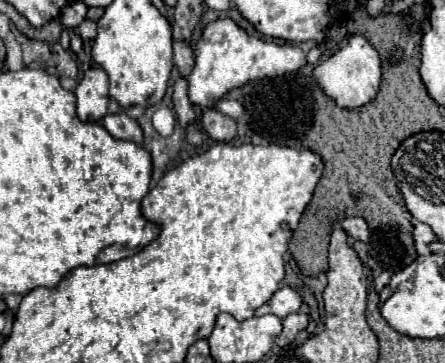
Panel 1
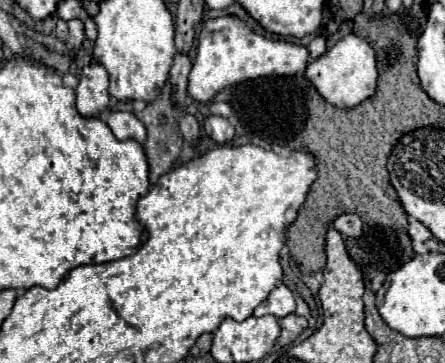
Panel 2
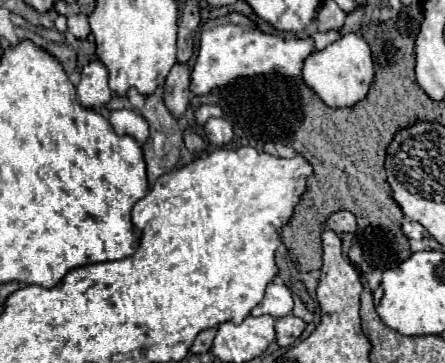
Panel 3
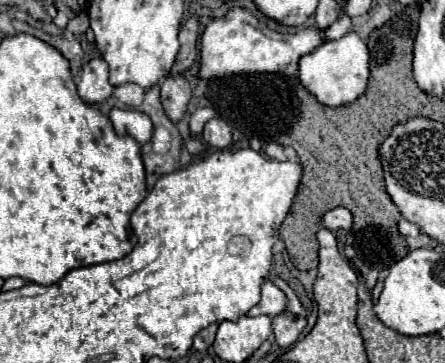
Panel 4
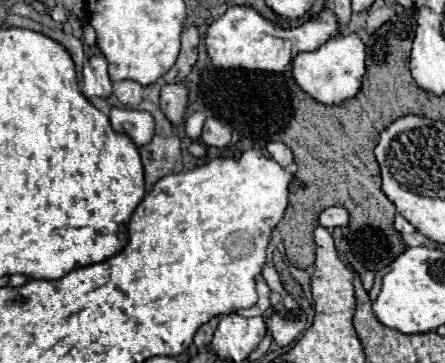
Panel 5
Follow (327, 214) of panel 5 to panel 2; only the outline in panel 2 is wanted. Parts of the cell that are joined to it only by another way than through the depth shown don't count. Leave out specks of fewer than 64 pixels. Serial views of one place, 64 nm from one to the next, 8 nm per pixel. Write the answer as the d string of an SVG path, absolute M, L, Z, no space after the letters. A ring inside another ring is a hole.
M342 214L334 220L334 228L346 238L360 238L362 236L362 220L356 214Z

